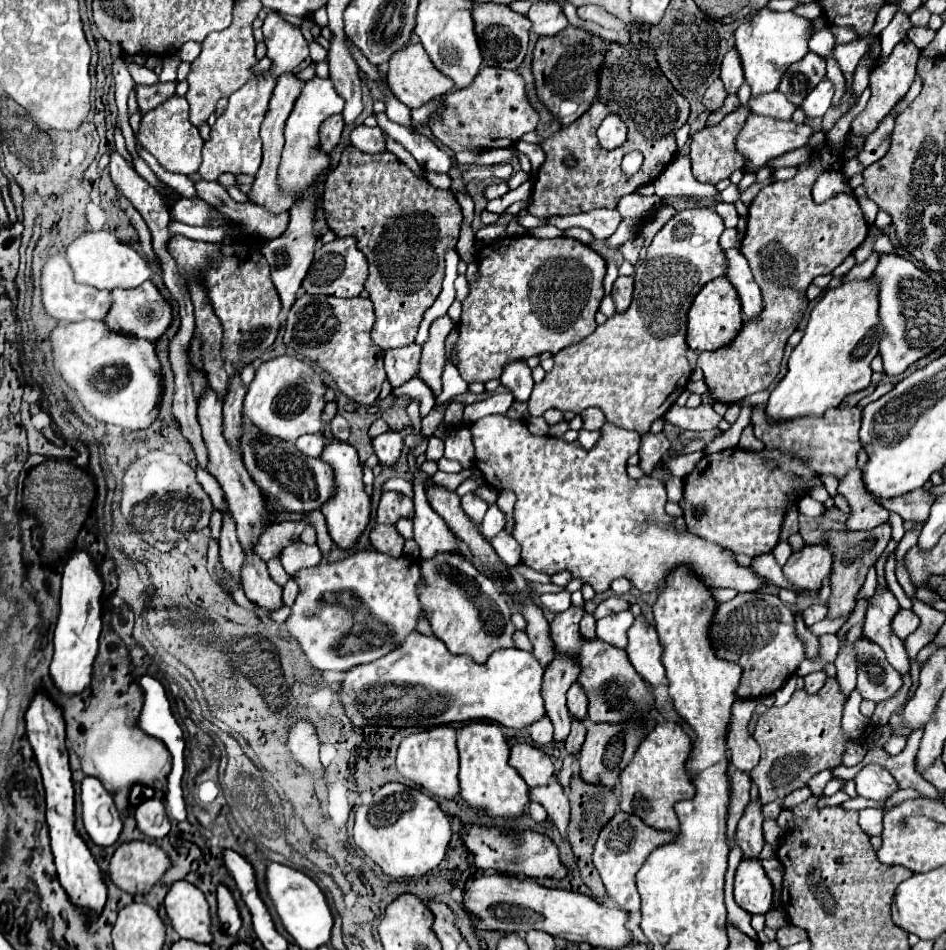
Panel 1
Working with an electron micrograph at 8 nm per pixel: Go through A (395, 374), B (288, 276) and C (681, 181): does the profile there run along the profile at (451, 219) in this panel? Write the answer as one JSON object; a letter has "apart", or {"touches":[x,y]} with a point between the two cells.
{"A":{"touches":[398,347]},"B":{"touches":[323,191]},"C":"apart"}

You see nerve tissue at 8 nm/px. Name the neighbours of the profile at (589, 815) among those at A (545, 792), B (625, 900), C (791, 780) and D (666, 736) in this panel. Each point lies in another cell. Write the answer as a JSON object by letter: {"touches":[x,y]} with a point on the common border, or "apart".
{"A":{"touches":[569,814]},"B":{"touches":[593,852]},"C":"apart","D":{"touches":[618,799]}}

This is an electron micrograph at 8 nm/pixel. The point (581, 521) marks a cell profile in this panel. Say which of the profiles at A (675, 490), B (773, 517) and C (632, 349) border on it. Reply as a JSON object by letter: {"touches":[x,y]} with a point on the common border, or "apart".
{"A":{"touches":[666,492]},"B":{"touches":[711,541]},"C":{"touches":[624,428]}}

